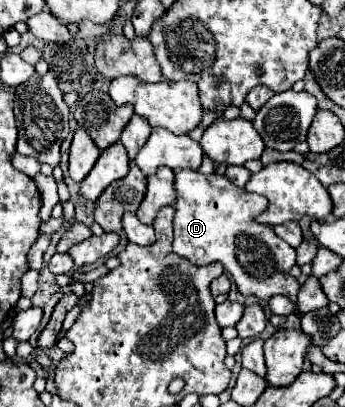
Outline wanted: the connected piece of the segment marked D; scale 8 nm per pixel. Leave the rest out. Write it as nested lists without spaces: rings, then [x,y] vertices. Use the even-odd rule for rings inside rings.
[[[179,170],[175,172],[175,240],[173,250],[177,250],[179,256],[189,258],[197,266],[205,266],[211,262],[221,262],[225,270],[235,280],[237,288],[245,296],[259,296],[269,298],[275,294],[283,296],[297,296],[299,284],[289,274],[291,266],[295,266],[295,248],[289,248],[285,242],[277,238],[271,226],[257,224],[255,216],[261,214],[267,208],[267,198],[261,198],[257,194],[249,194],[247,190],[235,186],[225,174],[201,174],[199,170]]]

